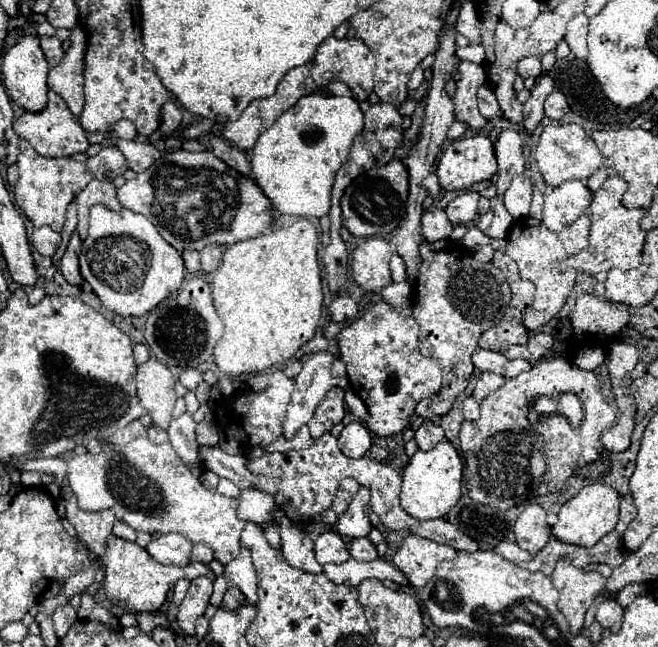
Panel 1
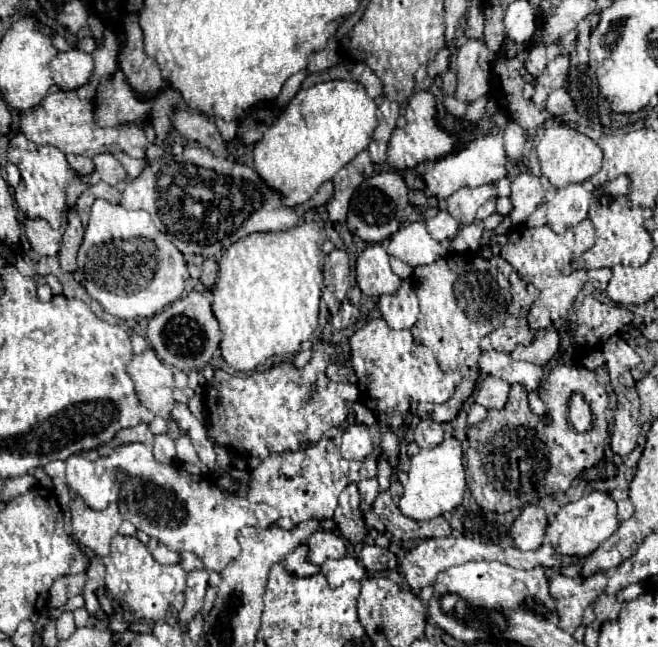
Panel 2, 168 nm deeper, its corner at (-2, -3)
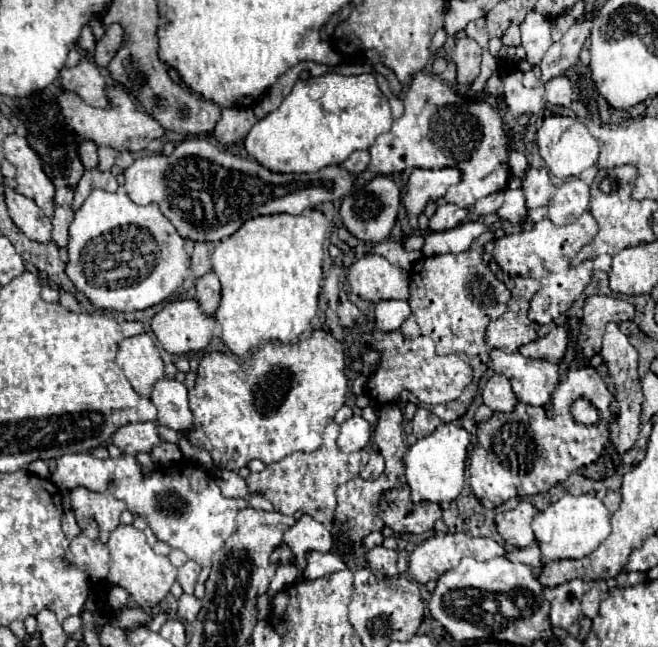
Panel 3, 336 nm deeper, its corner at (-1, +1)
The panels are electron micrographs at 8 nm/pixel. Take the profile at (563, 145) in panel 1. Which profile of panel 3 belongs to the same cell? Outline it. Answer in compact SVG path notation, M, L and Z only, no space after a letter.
M546 116L542 126L538 128L536 144L538 144L542 160L546 162L548 170L556 178L578 176L580 172L584 172L586 168L590 168L598 162L598 152L600 152L598 140L574 116Z

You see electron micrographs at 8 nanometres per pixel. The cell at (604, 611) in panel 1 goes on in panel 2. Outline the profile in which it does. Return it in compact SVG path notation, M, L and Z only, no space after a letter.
M605 592L599 594L597 600L595 600L595 604L593 604L595 618L601 624L607 622L607 620L615 620L619 616L619 608L621 608L621 604L617 602L617 598L611 596L611 594L605 594Z

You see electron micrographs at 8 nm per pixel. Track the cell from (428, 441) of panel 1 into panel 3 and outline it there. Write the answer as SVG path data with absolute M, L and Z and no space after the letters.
M418 408L416 416L412 418L412 428L414 428L416 438L430 436L440 424L442 424L442 420L438 416L434 416L428 408Z

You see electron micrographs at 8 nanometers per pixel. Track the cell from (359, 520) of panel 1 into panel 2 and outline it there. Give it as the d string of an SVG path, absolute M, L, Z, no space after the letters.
M365 478L361 482L357 482L359 486L359 494L361 494L361 508L363 514L373 506L373 500L377 496L377 478Z

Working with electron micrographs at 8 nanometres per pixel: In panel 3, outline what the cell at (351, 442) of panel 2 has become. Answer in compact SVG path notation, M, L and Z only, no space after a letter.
M352 416L340 426L338 448L342 452L358 452L370 442L370 424L362 416Z

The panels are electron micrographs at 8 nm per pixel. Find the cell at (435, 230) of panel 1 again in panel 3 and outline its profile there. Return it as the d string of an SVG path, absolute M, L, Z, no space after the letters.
M444 204L444 206L438 206L434 216L430 218L428 230L430 232L444 232L444 230L456 228L466 218L468 218L468 210L462 210L462 208L454 206L454 204Z

